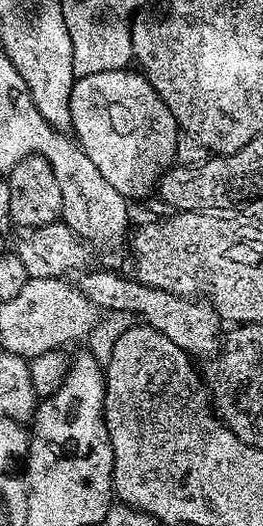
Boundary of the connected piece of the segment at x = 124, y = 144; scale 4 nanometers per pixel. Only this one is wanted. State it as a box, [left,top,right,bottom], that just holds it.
[70,69,180,200]

